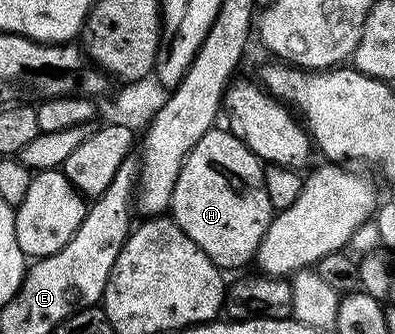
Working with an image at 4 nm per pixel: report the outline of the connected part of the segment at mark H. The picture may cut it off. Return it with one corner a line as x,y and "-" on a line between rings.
213,127
186,155
178,183
174,183
170,216
173,221
206,251
206,255
222,271
240,269
256,256
258,247
266,235
268,225
274,216
270,198
264,186
265,166
259,157
249,151
233,133
224,127

